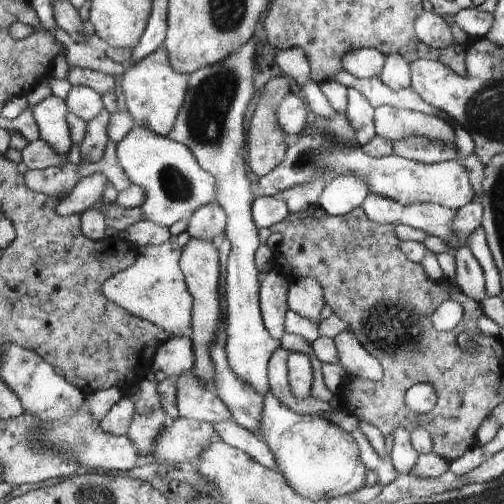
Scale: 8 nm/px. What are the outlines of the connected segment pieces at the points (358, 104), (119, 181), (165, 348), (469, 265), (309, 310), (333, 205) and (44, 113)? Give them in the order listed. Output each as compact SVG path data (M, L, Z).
M347 88L347 105L344 117L351 127L359 147L367 144L371 138L377 135L374 129L373 109L359 91Z
M113 140L107 143L105 154L101 160L88 164L81 162L79 166L81 179L90 174L105 173L119 193L127 190L132 184L129 175L126 175L124 168L117 160L117 148L115 148Z
M175 337L161 346L155 355L151 373L164 372L169 377L179 378L189 372L194 356L190 337Z
M462 242L455 251L453 282L459 290L463 291L476 303L486 296L483 289L483 273L475 258Z
M309 277L290 280L286 305L289 310L299 313L312 323L319 324L320 308L324 305L321 285Z
M339 175L324 185L316 204L327 214L340 217L347 214L369 194L363 181L353 175Z
M55 95L48 96L34 108L42 138L62 155L67 155L74 142L66 119L69 111L66 101Z

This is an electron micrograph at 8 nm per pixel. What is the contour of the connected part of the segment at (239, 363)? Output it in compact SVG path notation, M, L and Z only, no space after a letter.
M244 42L238 49L232 50L229 56L219 62L204 66L190 74L190 90L186 94L186 102L182 106L175 125L174 132L169 138L186 144L191 150L194 158L204 171L212 174L216 180L216 200L226 214L227 222L223 236L230 242L230 251L226 258L225 286L225 332L226 332L226 354L227 365L231 371L245 382L249 383L254 391L262 398L268 390L268 376L266 366L271 354L279 348L279 343L269 336L264 329L260 308L258 305L258 281L259 270L254 264L254 252L260 245L257 228L251 218L251 205L254 201L249 192L249 182L245 178L243 170L243 142L245 142L245 112L249 106L249 100L255 94L254 87L254 42Z

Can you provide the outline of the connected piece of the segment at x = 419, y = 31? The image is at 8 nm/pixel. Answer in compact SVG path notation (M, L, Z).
M421 10L414 22L414 33L427 46L444 49L456 44L449 27L445 18L437 16L433 12Z

